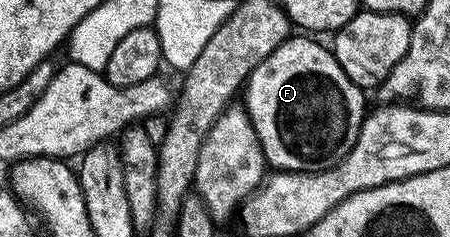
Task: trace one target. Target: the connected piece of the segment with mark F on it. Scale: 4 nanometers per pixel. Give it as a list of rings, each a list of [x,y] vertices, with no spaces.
[[[304,37],[308,39],[292,39],[280,44],[272,51],[270,57],[266,57],[253,69],[252,74],[246,80],[246,90],[248,89],[248,103],[246,102],[246,110],[248,116],[252,118],[252,124],[256,130],[258,141],[264,150],[265,160],[269,164],[272,163],[273,168],[279,169],[281,172],[318,172],[330,170],[343,161],[343,159],[355,147],[355,142],[358,141],[360,130],[366,118],[366,110],[364,111],[364,95],[365,92],[358,85],[354,85],[354,81],[350,81],[350,77],[346,77],[346,73],[342,69],[342,65],[338,65],[336,56],[332,54],[327,46],[324,47],[320,43],[315,43],[315,38]]]

